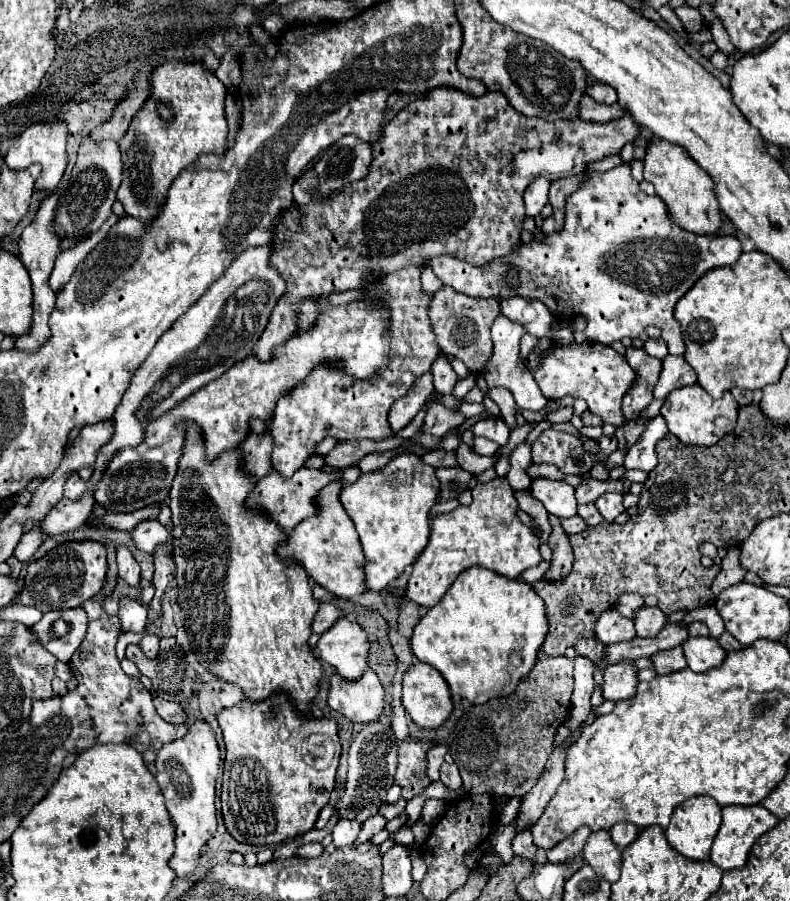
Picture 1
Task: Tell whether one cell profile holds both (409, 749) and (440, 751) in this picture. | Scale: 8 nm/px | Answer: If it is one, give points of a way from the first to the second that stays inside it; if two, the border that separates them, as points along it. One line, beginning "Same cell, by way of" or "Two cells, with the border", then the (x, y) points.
Two cells, with the border (433, 781), (430, 780), (429, 775), (427, 775), (427, 755), (428, 752), (436, 744)

